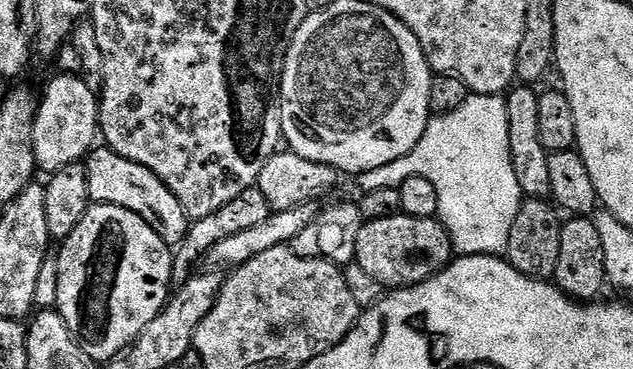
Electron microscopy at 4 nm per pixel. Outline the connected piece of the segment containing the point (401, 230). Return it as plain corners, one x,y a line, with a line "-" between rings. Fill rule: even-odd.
404,214
364,221
359,230
359,242
355,242
355,254
355,263
363,266
385,290
415,286
442,272
455,259
449,232
440,219
411,218

